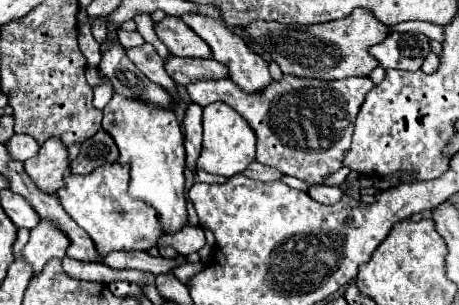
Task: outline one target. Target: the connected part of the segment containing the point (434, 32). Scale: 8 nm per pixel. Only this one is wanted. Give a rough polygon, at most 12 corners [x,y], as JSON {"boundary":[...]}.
{"boundary":[[425,22],[389,26],[391,32],[419,32],[443,42],[443,28]]}

